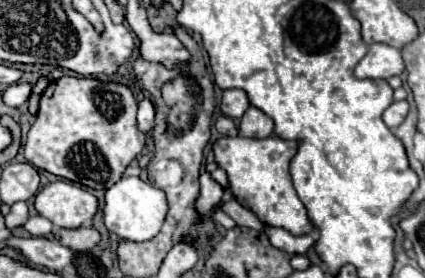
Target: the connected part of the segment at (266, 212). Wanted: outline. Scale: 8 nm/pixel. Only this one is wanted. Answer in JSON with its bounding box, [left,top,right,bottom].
[212,135,312,235]

